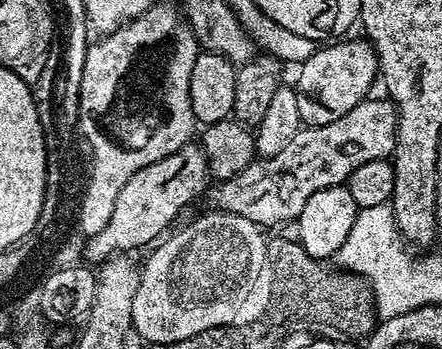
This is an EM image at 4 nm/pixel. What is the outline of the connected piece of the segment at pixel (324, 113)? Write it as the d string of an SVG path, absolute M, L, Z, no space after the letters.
M363 38L332 41L321 46L299 68L300 76L294 82L300 122L304 127L321 127L346 117L354 105L369 98L372 82L377 82L380 62L371 43Z

